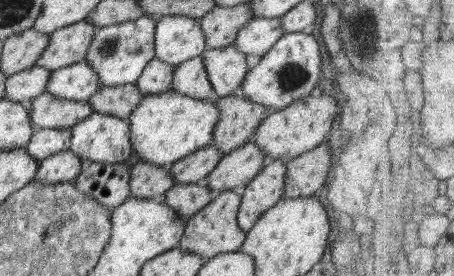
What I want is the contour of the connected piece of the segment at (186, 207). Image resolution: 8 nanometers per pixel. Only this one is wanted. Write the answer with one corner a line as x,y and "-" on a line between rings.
205,182
193,184
175,184
166,193
165,204
174,210
180,219
188,221
200,210
207,207
214,193

